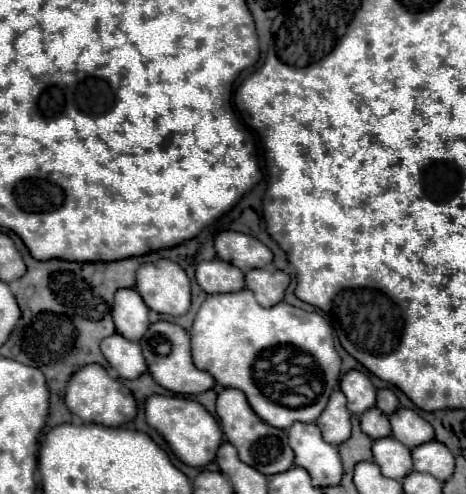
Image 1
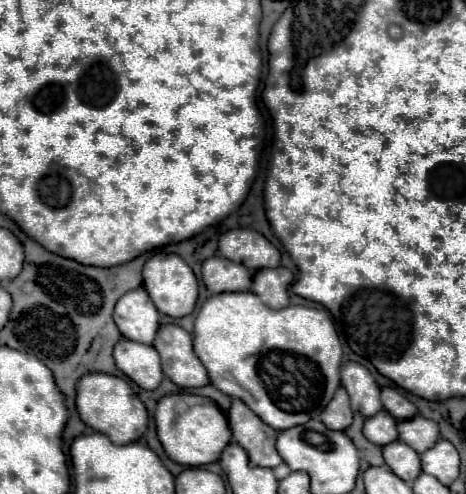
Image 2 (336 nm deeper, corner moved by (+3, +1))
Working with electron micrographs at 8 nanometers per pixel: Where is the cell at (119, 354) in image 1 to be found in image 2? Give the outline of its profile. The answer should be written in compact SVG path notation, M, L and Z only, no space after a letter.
M121 340L115 346L115 364L127 374L137 386L145 390L155 390L163 380L163 370L159 362L159 354L153 346L139 344L133 340Z

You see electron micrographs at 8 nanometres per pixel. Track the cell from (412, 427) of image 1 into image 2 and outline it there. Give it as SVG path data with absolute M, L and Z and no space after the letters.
M415 416L413 420L399 420L397 430L399 430L399 440L409 444L419 454L433 448L433 444L439 440L437 422L423 416Z

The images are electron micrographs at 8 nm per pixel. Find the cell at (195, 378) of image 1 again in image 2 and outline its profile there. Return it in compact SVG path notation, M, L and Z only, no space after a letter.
M165 324L153 342L161 356L165 376L181 388L199 388L209 384L203 362L193 352L193 338L181 326Z

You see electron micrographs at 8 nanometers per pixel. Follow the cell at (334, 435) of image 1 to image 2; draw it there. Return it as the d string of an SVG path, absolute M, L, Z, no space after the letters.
M339 386L333 400L321 412L321 422L333 430L345 430L351 424L351 420L353 420L353 412L349 406L349 396L345 388Z

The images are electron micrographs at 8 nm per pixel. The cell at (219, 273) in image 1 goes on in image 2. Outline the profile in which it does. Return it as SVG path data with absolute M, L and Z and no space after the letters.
M213 256L203 262L201 270L203 282L211 294L221 292L245 292L251 288L253 272L243 264L225 260L223 256Z

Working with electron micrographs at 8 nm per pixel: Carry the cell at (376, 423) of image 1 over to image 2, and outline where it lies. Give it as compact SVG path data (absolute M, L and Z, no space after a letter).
M381 410L381 412L377 412L377 416L371 416L365 420L363 434L369 442L373 442L377 446L391 444L393 440L397 440L397 420L393 416L389 416L389 412Z

